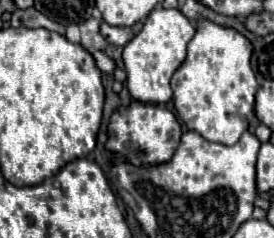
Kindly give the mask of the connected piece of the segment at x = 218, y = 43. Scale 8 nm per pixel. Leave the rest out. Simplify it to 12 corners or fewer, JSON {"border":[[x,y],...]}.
{"border":[[200,20],[172,76],[188,130],[232,146],[254,118],[252,44]]}

